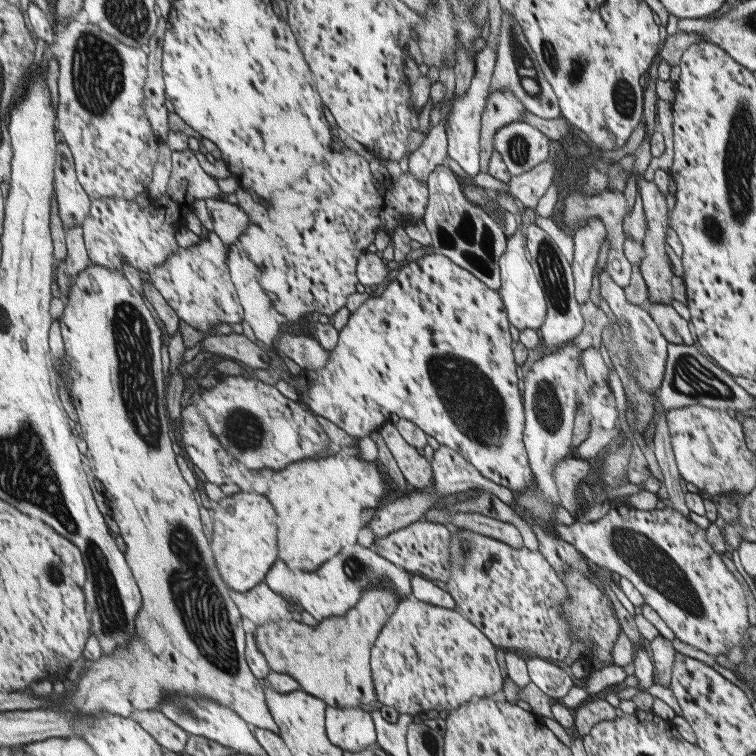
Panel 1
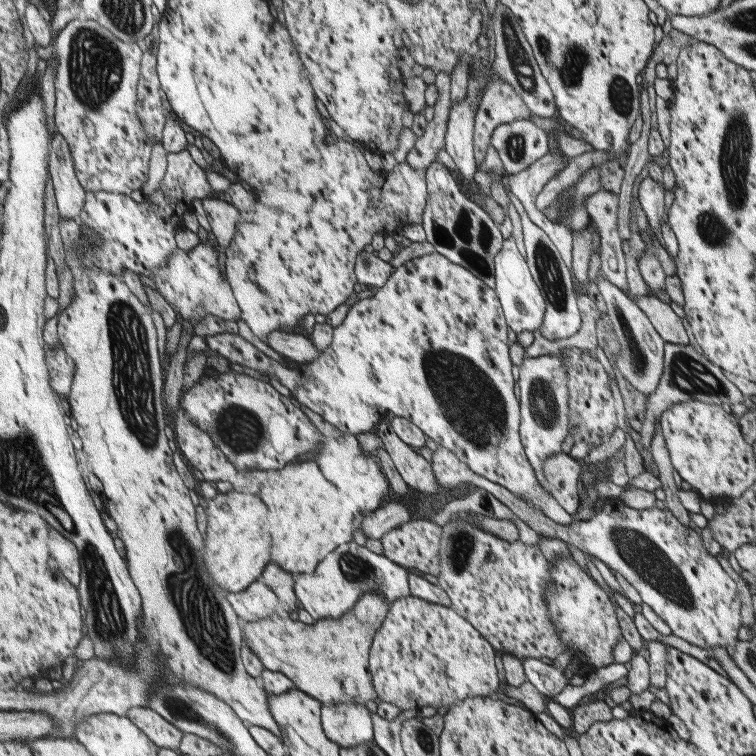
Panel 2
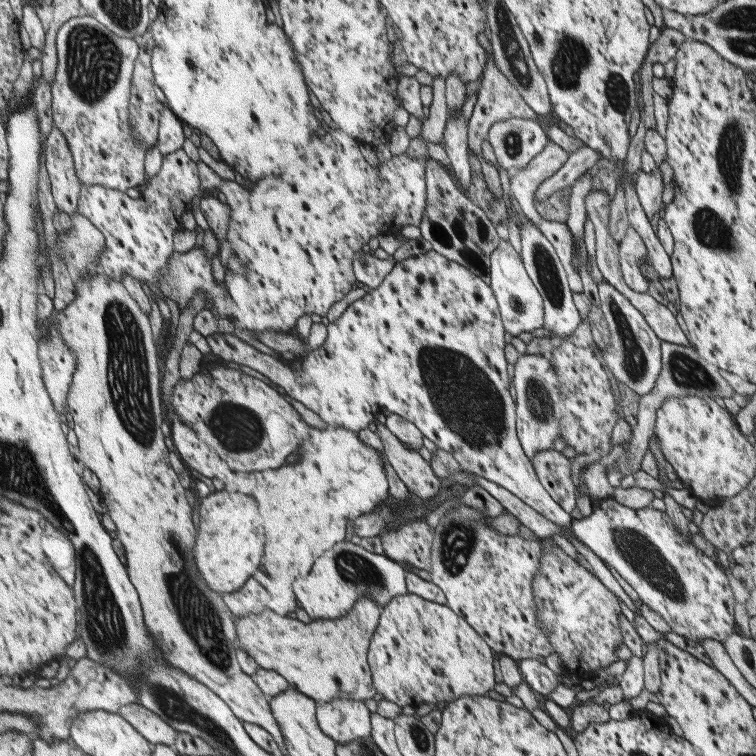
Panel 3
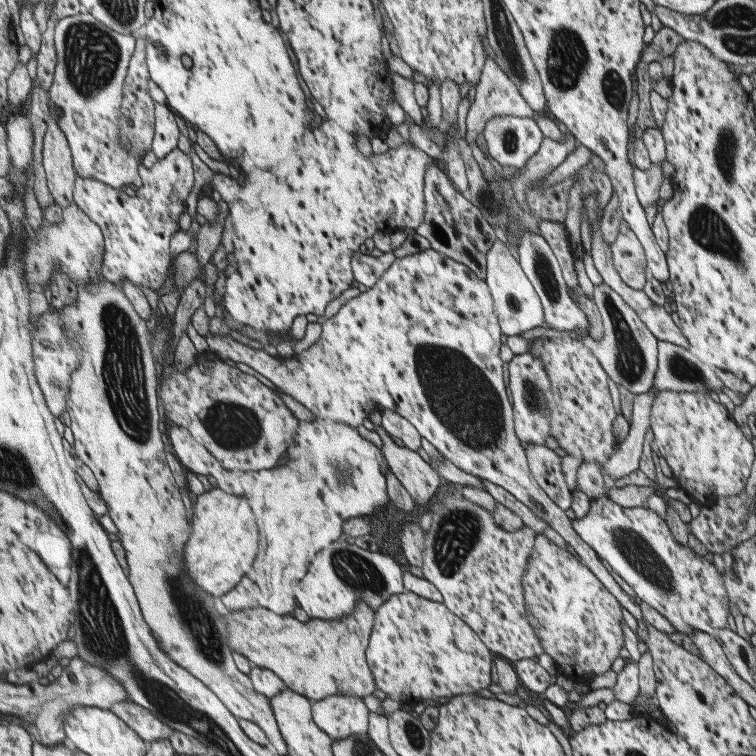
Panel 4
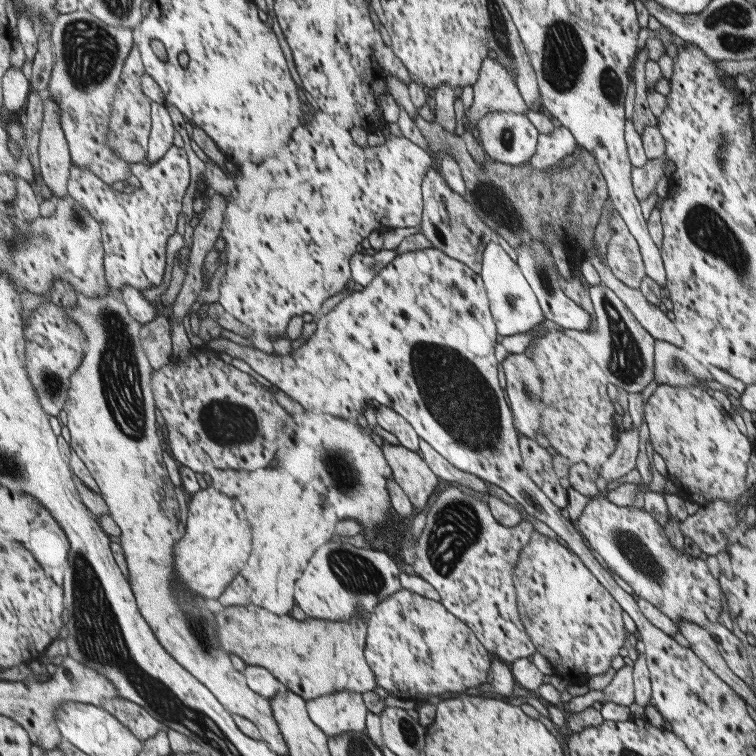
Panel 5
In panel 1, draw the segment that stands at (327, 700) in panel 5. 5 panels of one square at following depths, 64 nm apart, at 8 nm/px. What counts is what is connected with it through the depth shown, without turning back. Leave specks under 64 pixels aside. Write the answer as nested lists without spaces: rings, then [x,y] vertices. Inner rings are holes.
[[[326,706],[326,736],[331,744],[343,751],[359,752],[373,746],[376,730],[371,717],[359,707]]]

